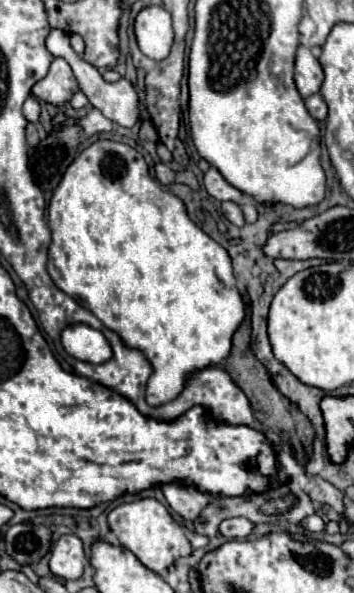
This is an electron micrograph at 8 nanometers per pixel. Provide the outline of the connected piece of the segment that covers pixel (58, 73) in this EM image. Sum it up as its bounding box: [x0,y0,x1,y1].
[33,57,79,105]

